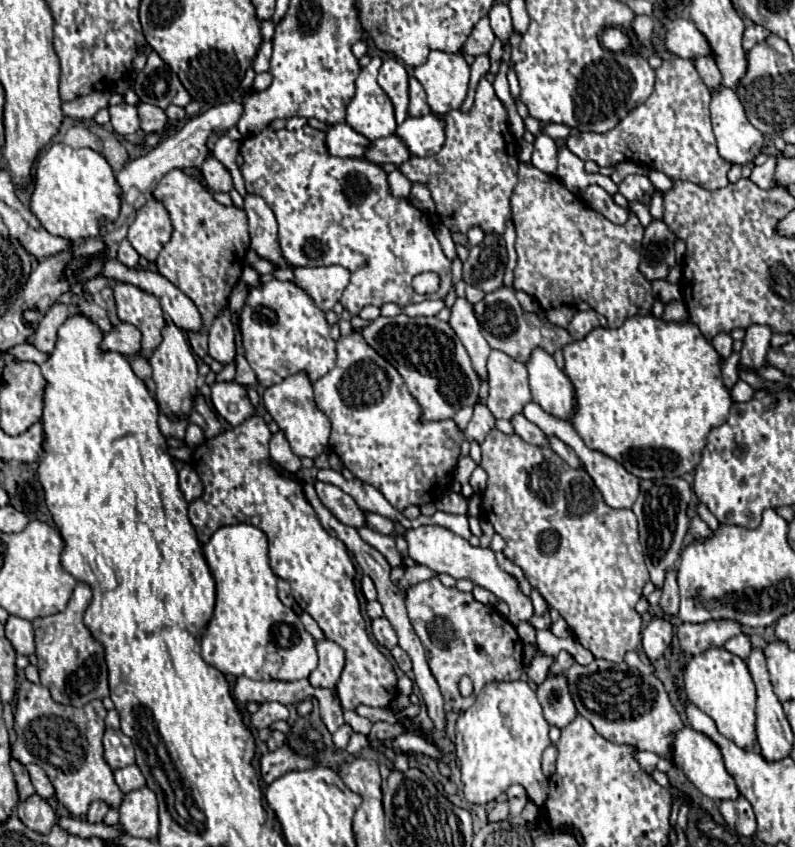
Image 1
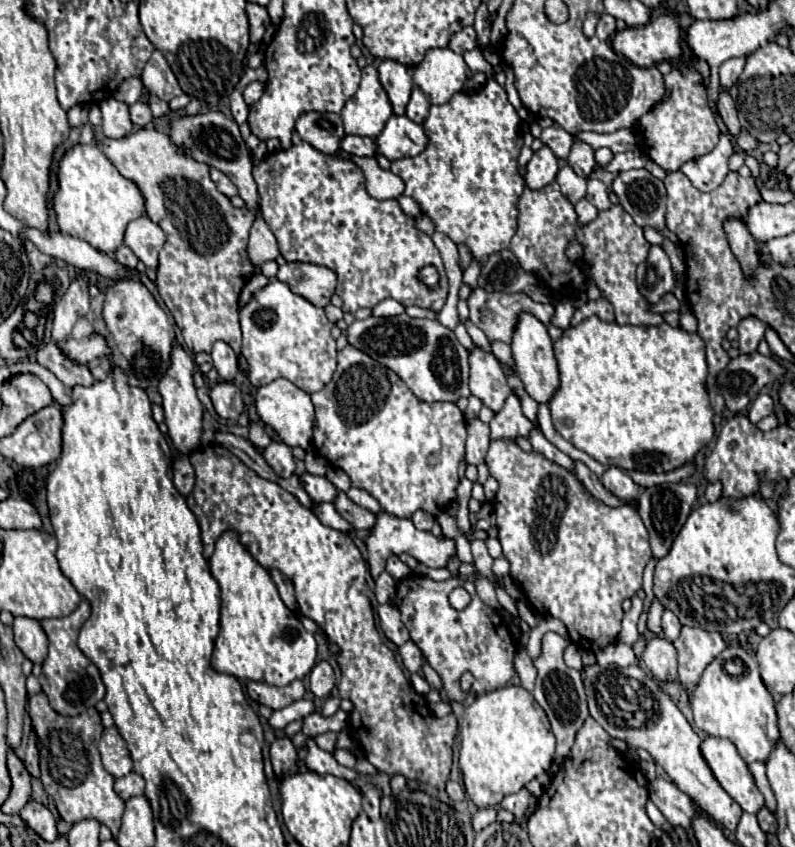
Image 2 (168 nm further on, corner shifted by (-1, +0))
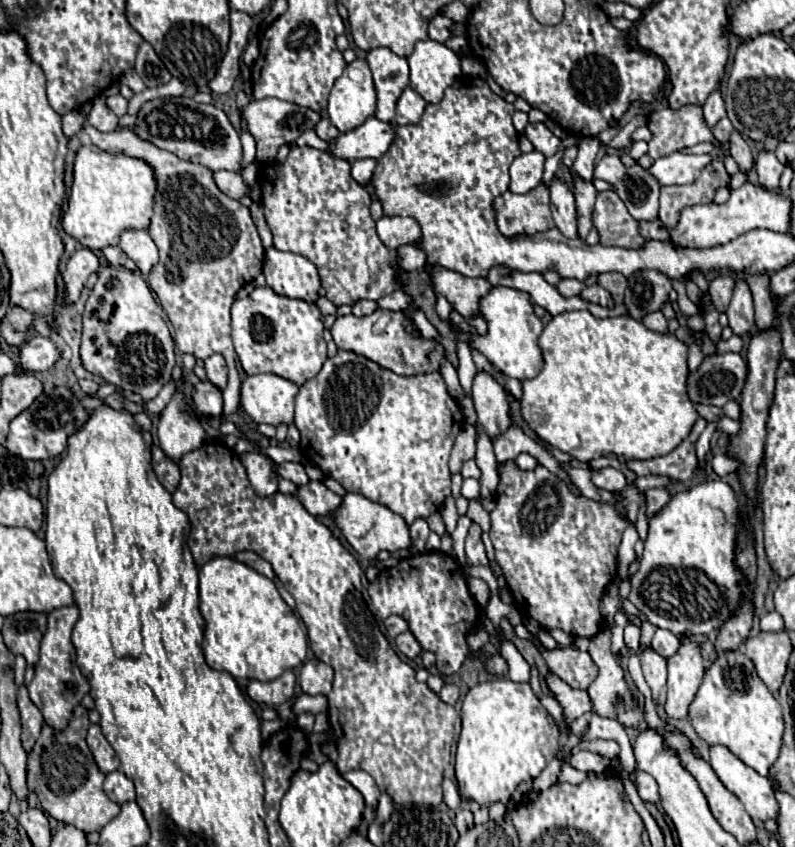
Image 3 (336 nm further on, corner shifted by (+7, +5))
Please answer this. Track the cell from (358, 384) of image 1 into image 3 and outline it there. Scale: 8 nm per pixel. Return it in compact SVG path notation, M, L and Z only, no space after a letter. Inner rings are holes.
M345 350L327 358L321 372L307 380L295 396L295 426L301 434L301 454L317 464L325 476L337 480L347 492L363 494L387 506L407 524L437 512L451 494L451 472L447 462L459 430L459 420L463 420L461 408L449 396L439 372L397 376L369 358Z

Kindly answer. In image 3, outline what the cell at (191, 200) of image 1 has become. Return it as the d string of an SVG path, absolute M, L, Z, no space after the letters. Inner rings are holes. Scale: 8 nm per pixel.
M85 124L83 130L97 148L105 152L125 152L143 158L153 166L157 174L157 194L149 234L159 248L159 262L149 272L149 286L159 296L159 302L175 328L175 346L183 354L201 360L211 354L221 354L227 360L229 384L223 392L223 414L235 414L239 410L241 378L235 364L237 354L231 342L229 310L239 288L255 280L263 270L265 254L249 208L223 194L215 186L211 170L159 150L151 142L141 140L131 128L117 128L115 132L105 134ZM173 270L177 278L171 278Z

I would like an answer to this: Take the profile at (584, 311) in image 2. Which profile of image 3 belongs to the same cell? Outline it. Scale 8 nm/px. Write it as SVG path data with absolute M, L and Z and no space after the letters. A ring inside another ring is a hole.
M599 284L585 286L583 292L581 292L581 298L589 300L589 302L595 302L595 304L601 304L601 306L605 306L605 308L613 308L613 306L615 306L611 294L609 294L603 286L599 286Z

